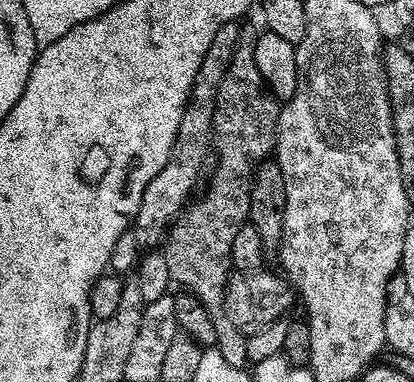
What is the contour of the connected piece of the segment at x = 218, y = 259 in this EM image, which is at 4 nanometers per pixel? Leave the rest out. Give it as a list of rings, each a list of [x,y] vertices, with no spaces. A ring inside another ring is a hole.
[[[242,24],[241,37],[233,52],[227,75],[217,88],[213,112],[213,143],[217,166],[213,178],[201,198],[198,196],[173,222],[163,245],[170,282],[182,285],[186,294],[196,297],[215,327],[216,348],[229,365],[244,366],[249,361],[246,334],[231,323],[225,310],[225,286],[231,276],[229,252],[239,227],[249,220],[248,203],[255,167],[274,152],[277,143],[279,101],[270,93],[263,76],[255,65],[255,43],[258,30]],[[269,153],[269,155],[268,155]],[[197,201],[197,202],[196,202]]]

